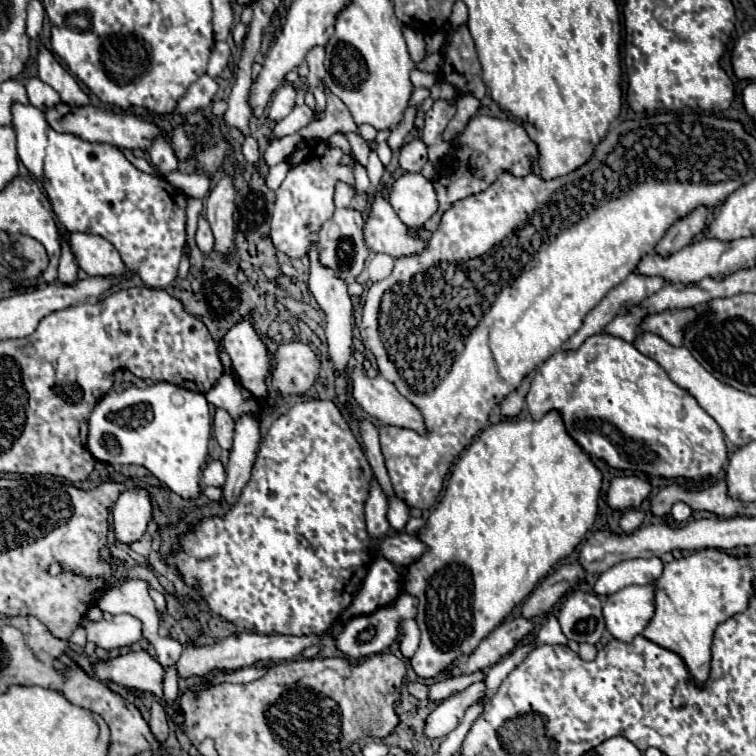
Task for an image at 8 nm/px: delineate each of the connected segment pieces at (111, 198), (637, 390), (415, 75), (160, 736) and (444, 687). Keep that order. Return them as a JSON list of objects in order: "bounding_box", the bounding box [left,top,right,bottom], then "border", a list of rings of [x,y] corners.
[{"bounding_box":[13,105,187,289],"border":[[[15,105],[13,123],[17,131],[17,153],[23,165],[41,181],[47,197],[57,215],[57,223],[69,233],[91,233],[107,239],[121,253],[127,269],[135,273],[147,287],[165,289],[175,281],[185,247],[187,223],[187,195],[157,175],[147,175],[135,169],[113,145],[87,143],[75,135],[57,133],[47,121],[43,111],[33,105]]]},{"bounding_box":[527,335,727,483],"border":[[[593,335],[591,339],[587,339],[579,349],[575,351],[557,351],[555,355],[551,355],[535,373],[533,381],[531,381],[531,389],[527,393],[527,409],[529,413],[533,415],[535,421],[539,421],[545,413],[549,411],[559,411],[561,413],[561,419],[565,423],[565,429],[567,433],[571,435],[571,439],[591,457],[599,457],[599,459],[605,459],[605,463],[613,469],[619,469],[619,471],[631,471],[633,475],[645,475],[645,477],[663,477],[663,479],[689,479],[693,483],[703,483],[711,477],[717,477],[721,471],[723,471],[723,465],[727,463],[727,445],[725,445],[725,433],[723,429],[717,425],[717,421],[697,403],[697,399],[681,389],[679,385],[675,385],[669,375],[665,373],[665,369],[655,363],[653,359],[645,357],[643,353],[639,353],[631,343],[623,341],[623,339],[615,339],[615,337],[609,337],[609,335]]]},{"bounding_box":[411,71,437,89],"border":[[[411,71],[411,83],[415,87],[423,87],[423,89],[431,89],[435,83],[437,83],[437,77],[435,73],[425,73],[423,71]]]},{"bounding_box":[149,701,169,743],"border":[[[155,701],[151,705],[151,721],[149,721],[149,727],[151,727],[151,733],[155,735],[155,739],[159,743],[165,743],[167,737],[169,737],[169,723],[167,723],[167,715],[165,715],[165,709],[159,701]]]},{"bounding_box":[427,671,485,703],"border":[[[477,671],[477,673],[471,673],[471,675],[459,675],[457,679],[439,679],[439,681],[435,681],[435,683],[431,685],[427,699],[429,699],[431,703],[439,703],[439,701],[451,697],[451,695],[457,693],[457,691],[463,691],[463,689],[469,687],[471,683],[481,681],[483,677],[485,677],[485,675]]]}]

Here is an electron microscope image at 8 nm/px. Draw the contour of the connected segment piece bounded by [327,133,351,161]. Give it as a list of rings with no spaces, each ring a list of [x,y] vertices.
[[[337,133],[337,135],[331,135],[331,137],[327,139],[327,143],[331,143],[331,147],[341,147],[341,149],[345,151],[345,159],[343,159],[343,161],[347,161],[347,159],[351,157],[351,147],[349,147],[347,139],[345,139],[341,133]]]

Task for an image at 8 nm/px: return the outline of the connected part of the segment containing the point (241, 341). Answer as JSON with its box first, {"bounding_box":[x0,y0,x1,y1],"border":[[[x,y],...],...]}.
{"bounding_box":[225,317,271,397],"border":[[[245,317],[225,335],[225,351],[229,353],[231,363],[239,375],[239,383],[253,397],[267,397],[265,377],[269,375],[271,363],[267,357],[267,349],[255,333],[249,317]]]}

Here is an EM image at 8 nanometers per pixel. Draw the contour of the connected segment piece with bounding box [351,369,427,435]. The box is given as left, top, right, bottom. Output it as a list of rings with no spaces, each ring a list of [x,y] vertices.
[[[355,369],[351,375],[351,391],[361,409],[383,425],[413,429],[419,435],[427,433],[421,411],[381,375],[369,379],[361,369]]]

